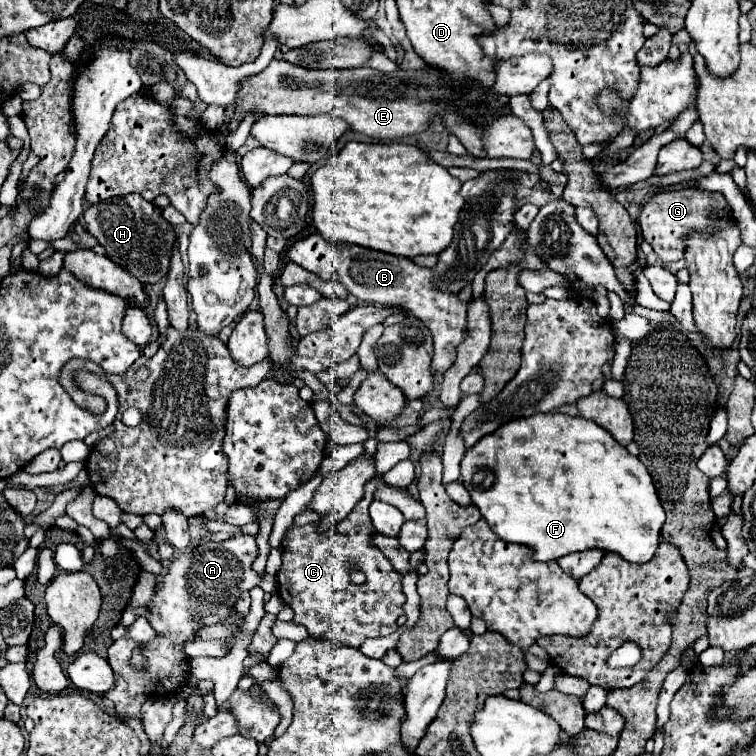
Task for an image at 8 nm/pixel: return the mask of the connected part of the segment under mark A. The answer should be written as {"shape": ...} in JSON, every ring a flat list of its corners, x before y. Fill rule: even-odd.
{"shape":[[236,535,222,543,208,541,204,545,198,545,190,553,180,553,170,563,160,591,156,591,156,595,148,603,150,625,162,635,162,639,146,643,144,655,148,657,148,673,134,671,130,667,130,655,138,645,136,641,122,637,122,639,114,641,108,649,108,663,114,671,118,671,128,681,130,695,146,693,146,691,152,691,154,695,170,695,172,691,180,689,188,679,186,677,188,675,188,657,184,655,184,649,182,649,184,641,192,641,194,633,204,625,222,623,230,615,230,611,242,591,262,585,262,589,266,593,276,593,275,576,265,574,261,578,252,569,252,563,256,557,258,557,256,537,254,535]]}

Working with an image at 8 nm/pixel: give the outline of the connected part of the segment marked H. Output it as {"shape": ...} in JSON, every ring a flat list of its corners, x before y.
{"shape":[[138,193,112,197,102,203,90,205,84,211,86,229,96,237,96,241,106,249,106,255,110,261,114,261,118,267,130,271,130,275,138,277,140,283,158,283,166,277,170,255,176,243,174,229,162,219,162,215,156,211,156,207,146,201]]}

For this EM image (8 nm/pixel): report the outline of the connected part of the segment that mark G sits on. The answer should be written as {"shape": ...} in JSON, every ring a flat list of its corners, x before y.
{"shape":[[672,189,672,191,660,191,654,193,640,211,638,223,642,229,642,237,652,245,654,253,664,261,680,261,684,257,684,235,692,229,698,231,710,231,712,225,708,223,708,215,712,209,728,209,728,203,722,195,710,193,710,191,696,191,696,189]]}

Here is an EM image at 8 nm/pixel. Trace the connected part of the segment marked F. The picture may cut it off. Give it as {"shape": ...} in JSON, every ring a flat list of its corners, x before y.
{"shape":[[534,413,526,419,510,421,464,453,460,473,472,503,480,509,490,529,504,541,532,547,536,561,552,561,594,547,614,551,632,563,646,563,654,557,660,543,666,513,650,473,606,429,588,419,562,413]]}

